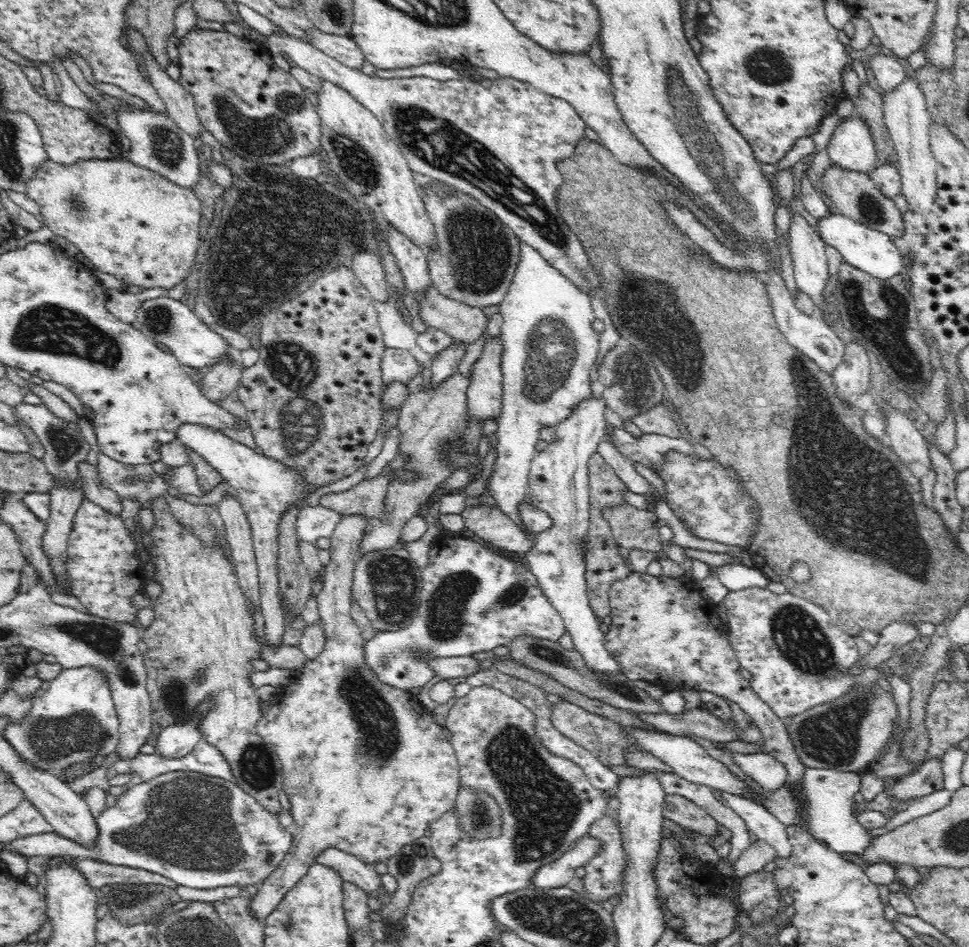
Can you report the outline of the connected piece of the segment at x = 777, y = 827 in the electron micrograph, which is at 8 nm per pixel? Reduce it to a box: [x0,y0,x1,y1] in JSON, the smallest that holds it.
[720,792,792,858]

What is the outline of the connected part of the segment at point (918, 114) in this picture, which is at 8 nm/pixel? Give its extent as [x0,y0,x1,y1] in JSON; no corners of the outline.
[883,78,942,214]

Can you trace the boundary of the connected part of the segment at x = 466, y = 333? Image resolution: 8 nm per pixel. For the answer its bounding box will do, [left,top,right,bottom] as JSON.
[418,286,492,342]

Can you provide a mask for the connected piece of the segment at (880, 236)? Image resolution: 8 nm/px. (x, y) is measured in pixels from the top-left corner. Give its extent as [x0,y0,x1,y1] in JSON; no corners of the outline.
[817,210,905,281]

